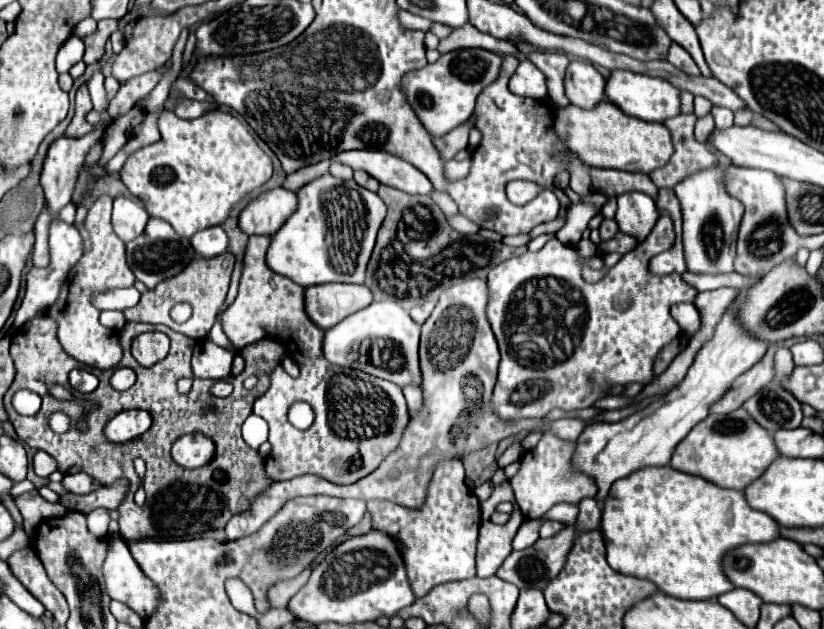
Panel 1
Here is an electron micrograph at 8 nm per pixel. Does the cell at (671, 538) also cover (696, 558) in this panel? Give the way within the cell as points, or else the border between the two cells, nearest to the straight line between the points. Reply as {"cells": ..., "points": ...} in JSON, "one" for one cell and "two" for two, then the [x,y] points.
{"cells":"one","points":[[694,562]]}

